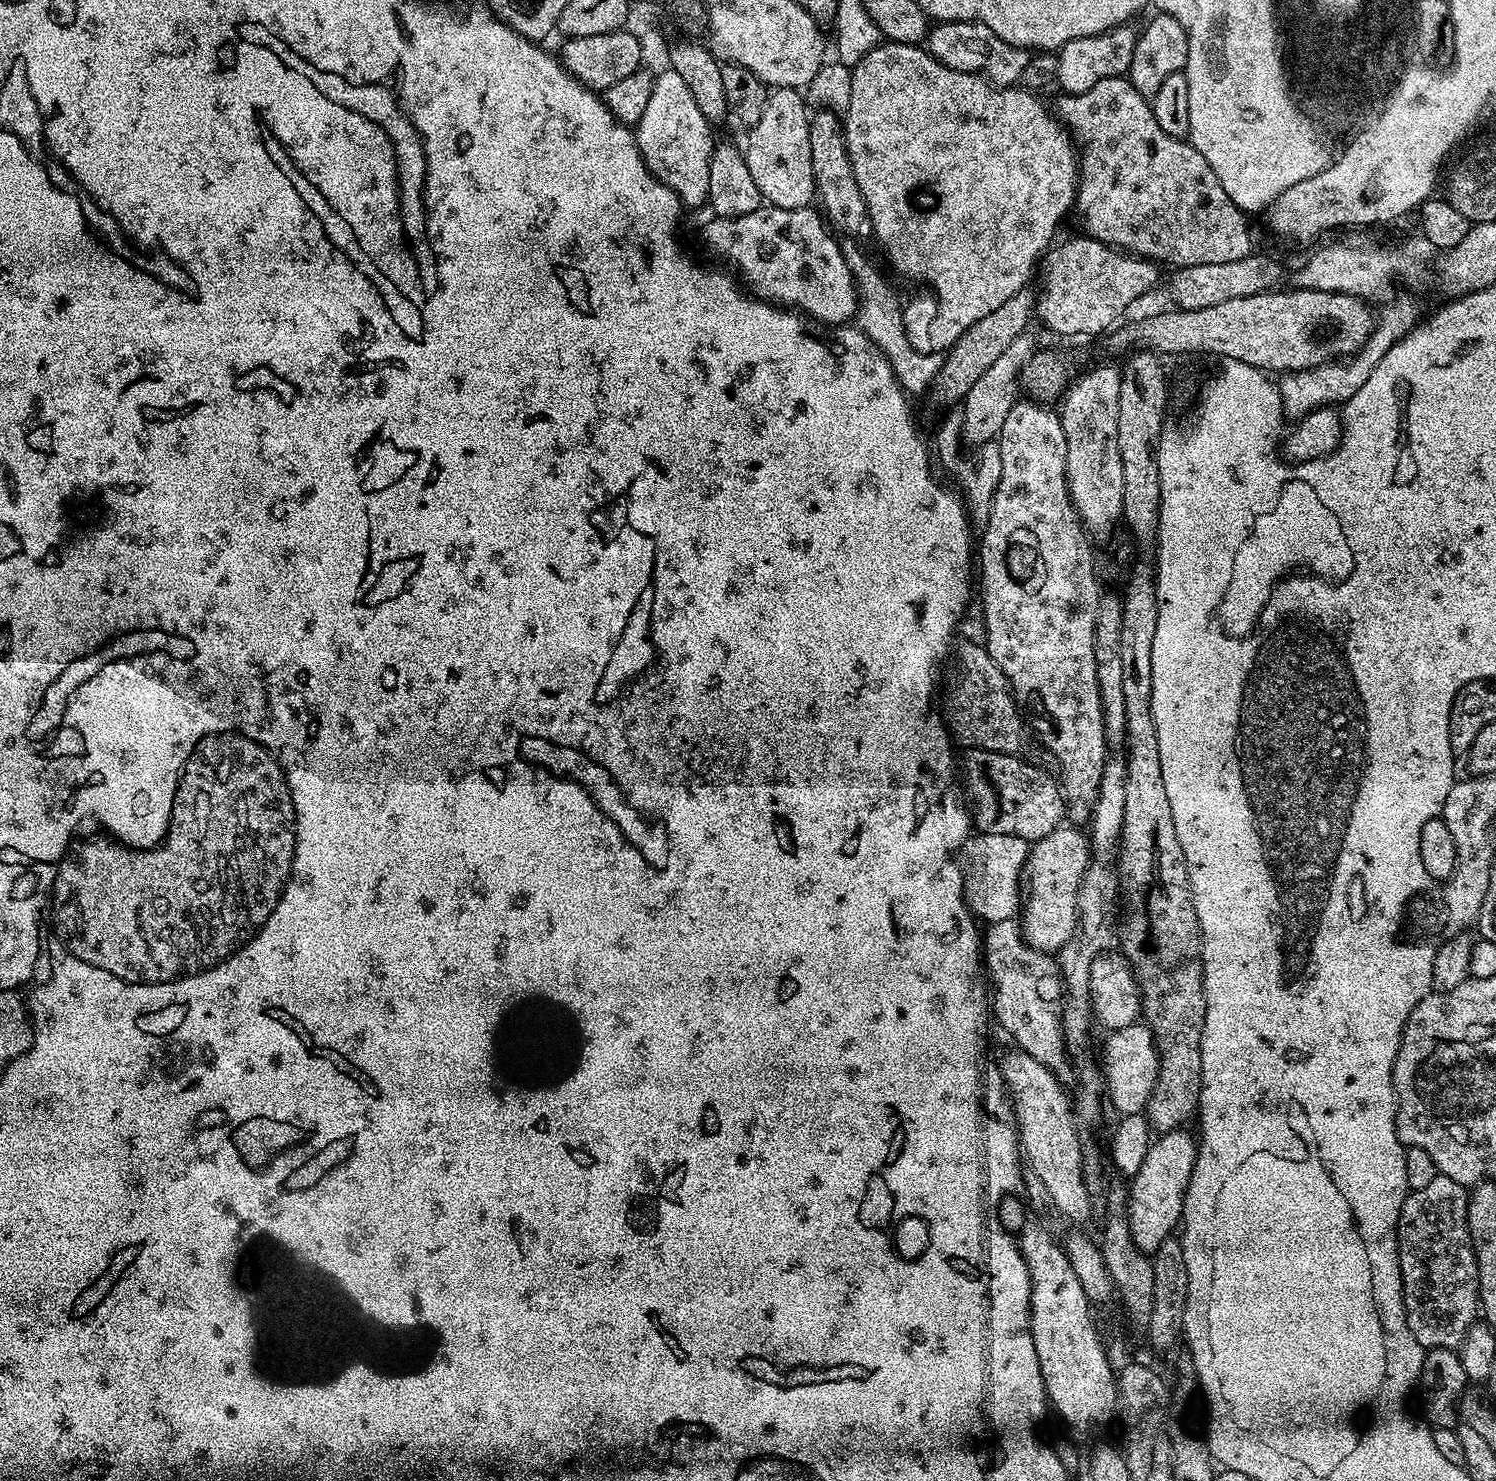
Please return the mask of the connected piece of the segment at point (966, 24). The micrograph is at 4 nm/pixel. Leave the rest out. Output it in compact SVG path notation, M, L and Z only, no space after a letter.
M976 20L940 22L926 37L926 50L933 59L958 72L974 72L993 86L1012 86L1017 83L1030 55L1029 49L1010 46L990 30L990 26Z

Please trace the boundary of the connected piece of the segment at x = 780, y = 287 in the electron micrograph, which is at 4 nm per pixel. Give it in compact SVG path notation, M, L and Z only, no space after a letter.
M762 206L750 214L744 214L742 218L712 218L709 221L704 228L705 242L740 271L739 279L743 287L757 300L785 310L795 310L825 326L844 326L855 317L856 309L860 306L856 279L852 277L852 271L844 257L841 241L838 242L832 237L833 229L815 207L786 210Z

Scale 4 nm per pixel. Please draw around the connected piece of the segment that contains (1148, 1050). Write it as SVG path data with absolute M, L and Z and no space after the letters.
M1143 1022L1126 1026L1122 1030L1114 1030L1103 1037L1104 1060L1102 1056L1102 1075L1106 1085L1106 1100L1109 1105L1117 1108L1120 1116L1139 1116L1147 1109L1148 1099L1158 1076L1158 1054L1156 1043L1152 1041L1152 1031Z

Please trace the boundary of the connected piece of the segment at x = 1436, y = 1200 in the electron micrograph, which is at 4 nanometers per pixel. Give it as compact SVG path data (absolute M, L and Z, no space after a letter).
M1438 1174L1427 1186L1422 1186L1422 1190L1409 1191L1408 1197L1402 1202L1402 1210L1396 1223L1396 1248L1400 1251L1400 1273L1402 1274L1402 1286L1404 1287L1404 1317L1408 1323L1410 1334L1414 1334L1414 1338L1425 1350L1430 1348L1459 1349L1461 1342L1466 1338L1466 1334L1478 1320L1478 1305L1480 1302L1478 1266L1474 1262L1474 1250L1470 1246L1470 1234L1468 1233L1468 1219L1466 1218L1468 1194L1469 1189L1465 1185L1454 1182L1454 1178L1446 1178Z

